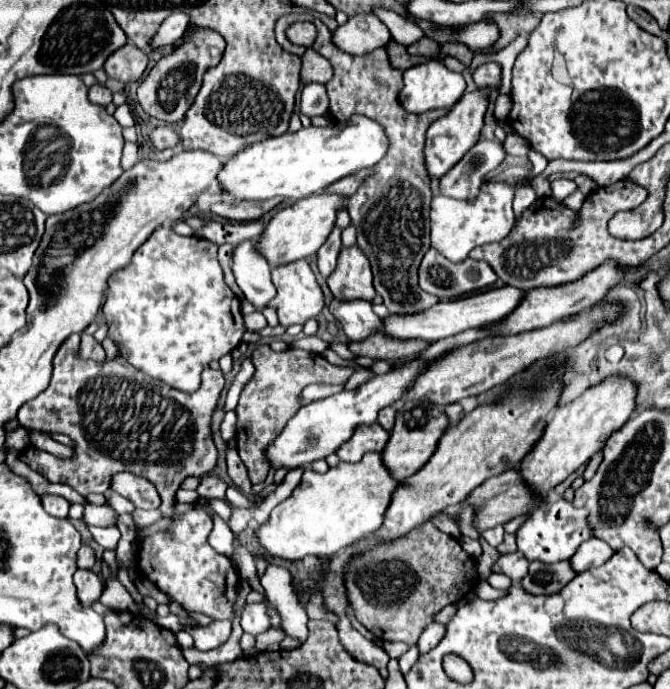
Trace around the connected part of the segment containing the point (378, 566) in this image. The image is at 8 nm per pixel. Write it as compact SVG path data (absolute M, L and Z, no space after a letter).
M423 523L391 543L375 545L367 553L351 557L347 565L343 585L347 589L347 599L351 601L351 611L359 623L363 623L379 641L403 641L407 645L417 643L419 635L433 621L433 615L439 609L463 599L479 581L477 559L467 555L455 537L439 531L433 523Z

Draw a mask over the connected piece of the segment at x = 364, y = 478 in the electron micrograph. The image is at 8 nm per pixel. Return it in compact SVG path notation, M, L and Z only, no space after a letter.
M367 453L353 465L339 463L323 475L305 469L299 487L279 503L269 521L259 527L259 541L271 555L291 561L303 559L305 555L333 557L383 525L391 497L401 485L403 481L393 477L383 465L381 453Z

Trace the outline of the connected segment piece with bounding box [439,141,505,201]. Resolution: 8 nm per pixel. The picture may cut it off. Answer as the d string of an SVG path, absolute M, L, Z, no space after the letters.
M495 141L475 143L469 149L469 153L465 153L465 157L439 179L439 193L453 199L475 201L485 175L493 171L503 159L505 149L501 143Z

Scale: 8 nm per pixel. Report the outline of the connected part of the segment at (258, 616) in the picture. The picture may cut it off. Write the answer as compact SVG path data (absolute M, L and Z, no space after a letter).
M247 603L241 613L241 627L249 635L259 635L269 629L267 625L267 607L265 603Z

